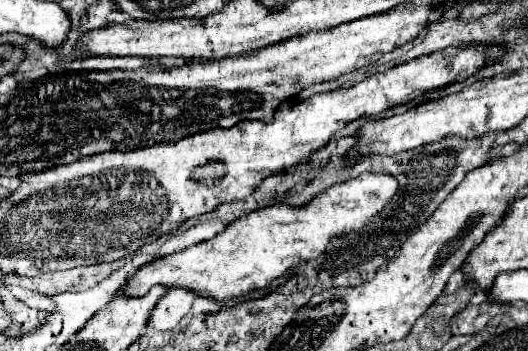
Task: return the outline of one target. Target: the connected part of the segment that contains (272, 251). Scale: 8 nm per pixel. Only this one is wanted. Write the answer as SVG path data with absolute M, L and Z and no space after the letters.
M363 172L349 182L331 186L321 196L315 196L307 206L291 208L287 204L275 204L249 212L227 224L227 228L215 238L145 264L133 278L125 282L121 294L135 298L147 294L151 286L161 284L167 288L185 288L197 296L221 302L257 288L265 288L273 278L283 276L295 260L307 262L323 254L333 236L363 228L371 216L375 216L395 196L395 192L397 180L393 176Z

